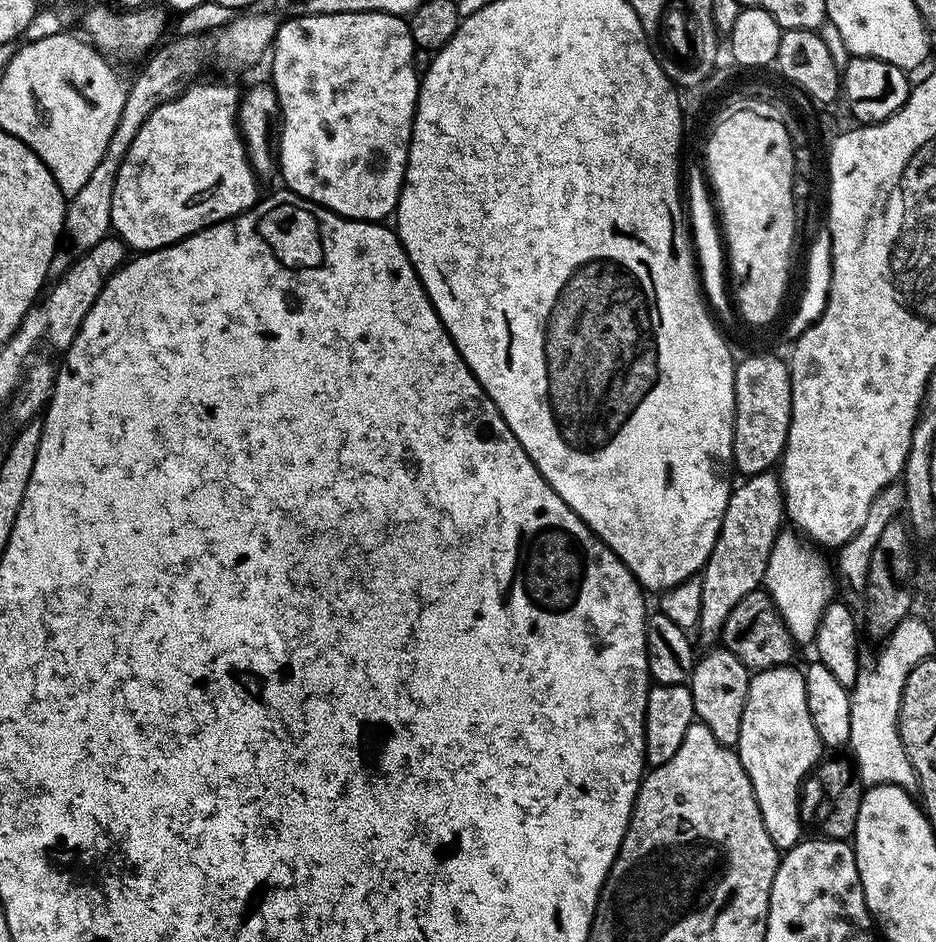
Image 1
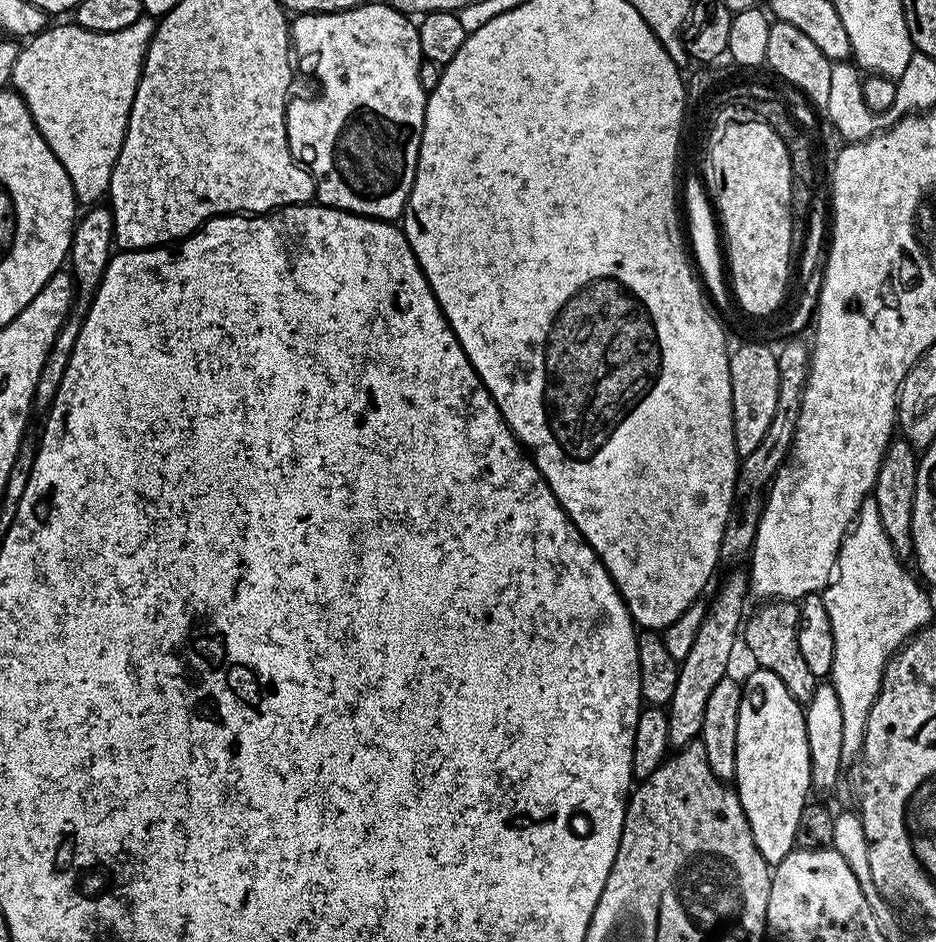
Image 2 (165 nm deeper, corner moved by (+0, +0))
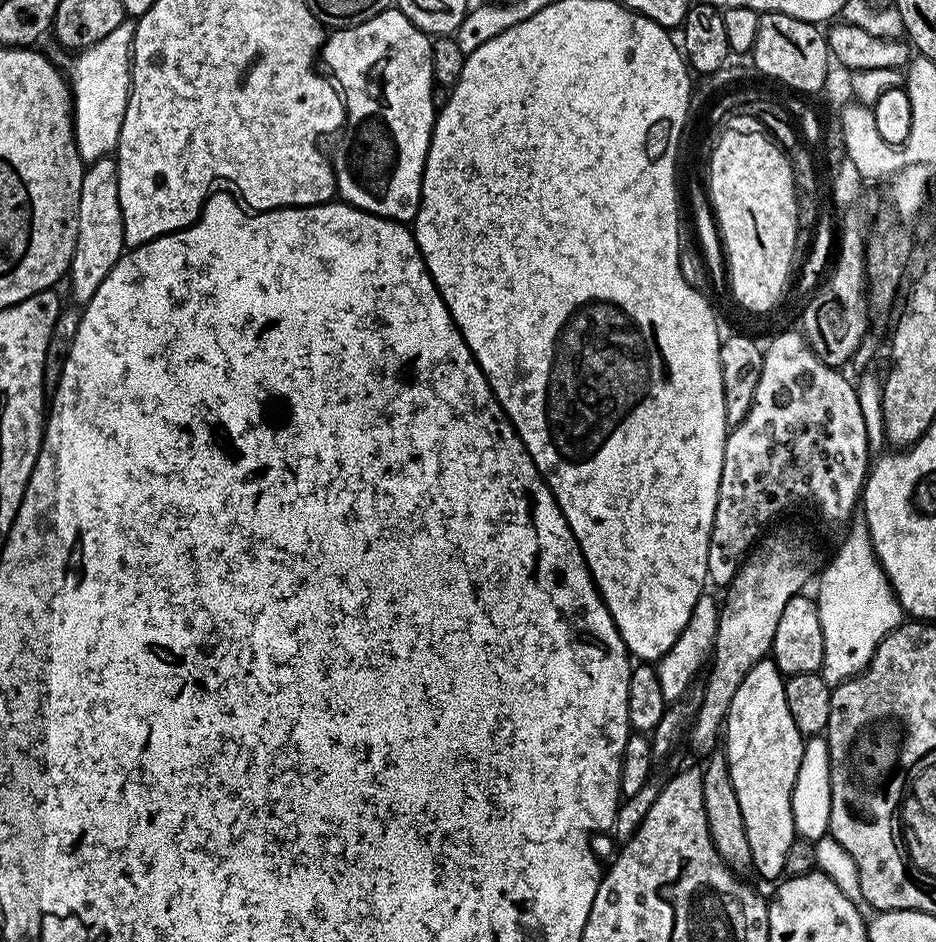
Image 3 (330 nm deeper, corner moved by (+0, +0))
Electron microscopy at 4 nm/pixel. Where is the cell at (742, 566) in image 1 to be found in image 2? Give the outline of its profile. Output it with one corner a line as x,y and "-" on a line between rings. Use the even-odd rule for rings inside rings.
732,570
724,580
716,601
705,611
702,626
698,626
698,638
694,638
694,646
690,646
690,654
679,661
678,686
674,686
674,698
666,706
668,714
669,749
679,750
690,741
699,737
702,730
702,718
706,715
706,701
710,698
714,686
729,675
728,663
732,660
732,651
738,648
738,637
742,632
742,621
745,619
744,603
750,600
750,581
744,570

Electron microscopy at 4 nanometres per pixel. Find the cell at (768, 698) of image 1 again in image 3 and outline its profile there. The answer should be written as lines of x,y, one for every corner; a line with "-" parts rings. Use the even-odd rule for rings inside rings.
771,658
757,662
742,678
734,702
730,702
726,727
722,733
722,748
728,757
730,782
734,782
734,794
738,794
738,806
742,806
742,822
746,822
746,838
750,842
752,868
764,880
776,882
785,875
786,854
796,841
796,827
792,813
792,791
798,778
798,766
802,762
805,737
801,736
794,718
790,718
790,706
786,706
785,677
776,669

